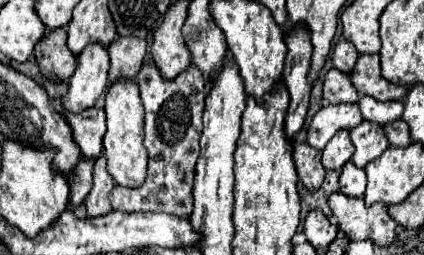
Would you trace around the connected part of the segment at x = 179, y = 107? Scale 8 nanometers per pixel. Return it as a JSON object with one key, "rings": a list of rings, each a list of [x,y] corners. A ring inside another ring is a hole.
{"rings":[[[149,63],[149,65],[141,67],[141,71],[135,77],[135,83],[139,87],[141,101],[145,107],[145,147],[149,151],[149,171],[147,171],[147,181],[137,189],[115,185],[115,189],[111,193],[111,205],[115,211],[125,211],[125,213],[159,211],[159,213],[169,213],[175,217],[187,217],[193,209],[191,189],[193,189],[193,177],[195,177],[195,163],[199,157],[201,115],[203,115],[203,107],[205,107],[203,73],[199,73],[199,69],[195,69],[195,65],[191,65],[179,77],[175,77],[173,81],[167,81],[159,75],[157,67],[153,63]]]}

